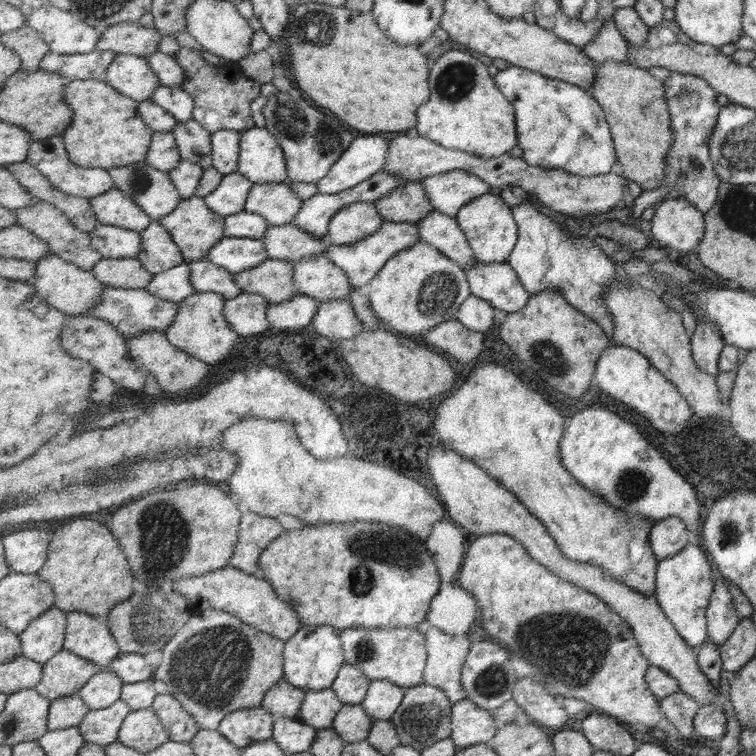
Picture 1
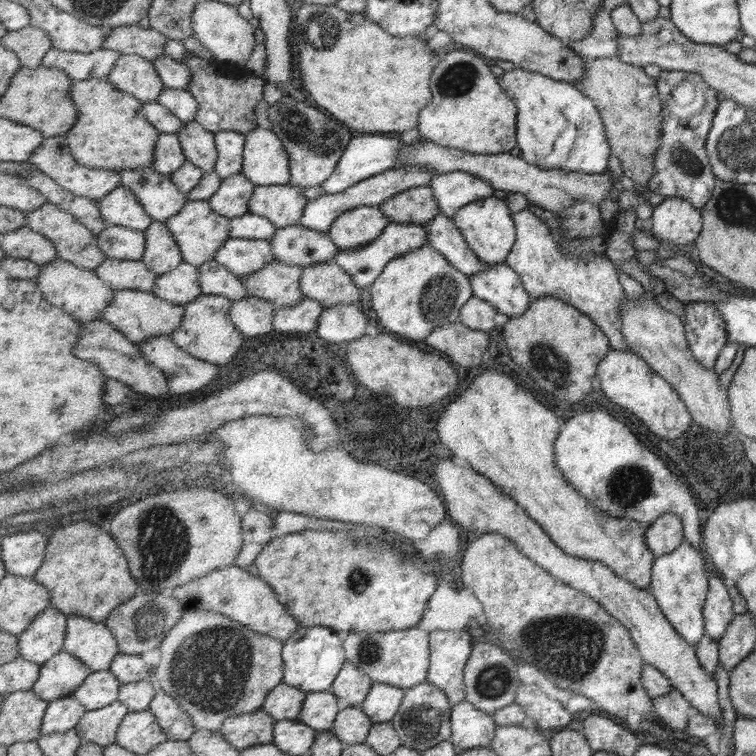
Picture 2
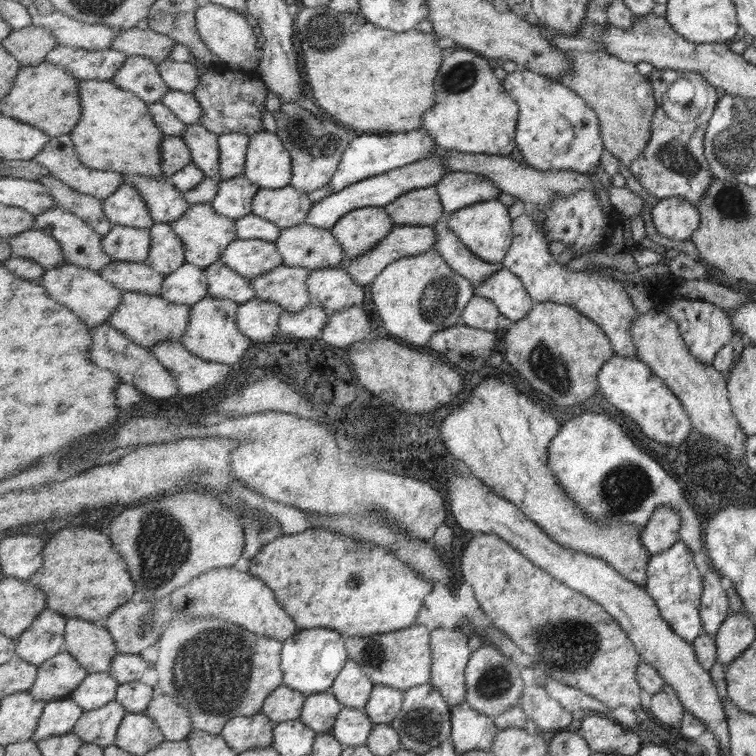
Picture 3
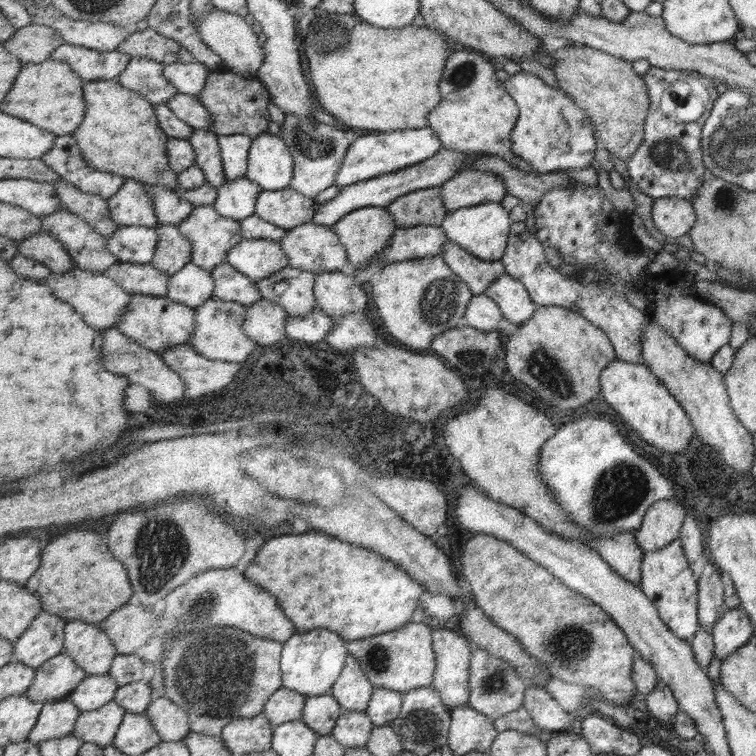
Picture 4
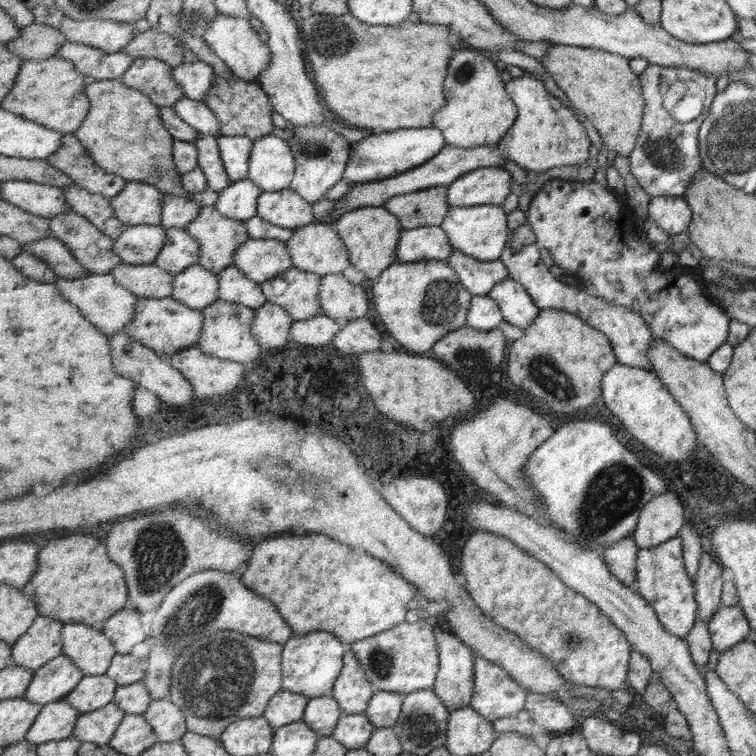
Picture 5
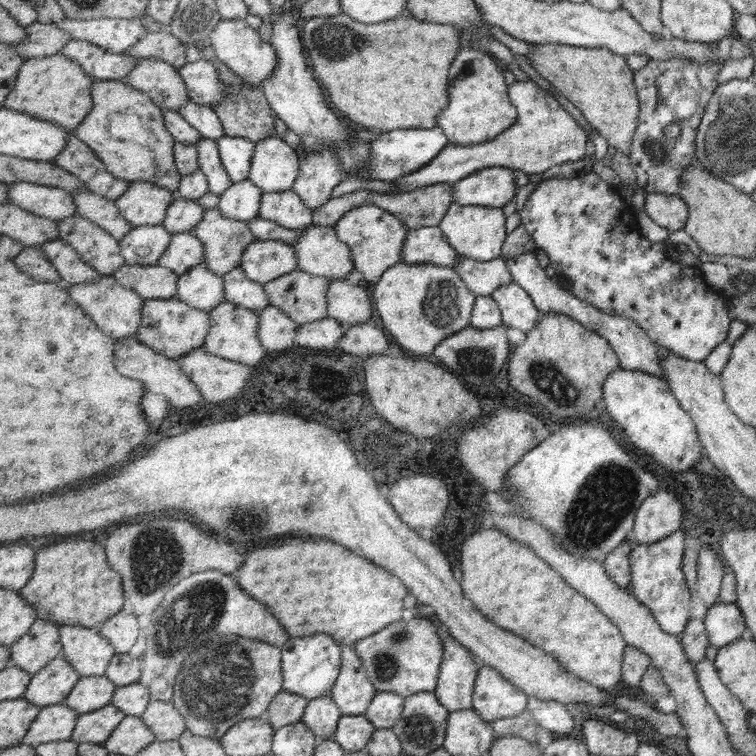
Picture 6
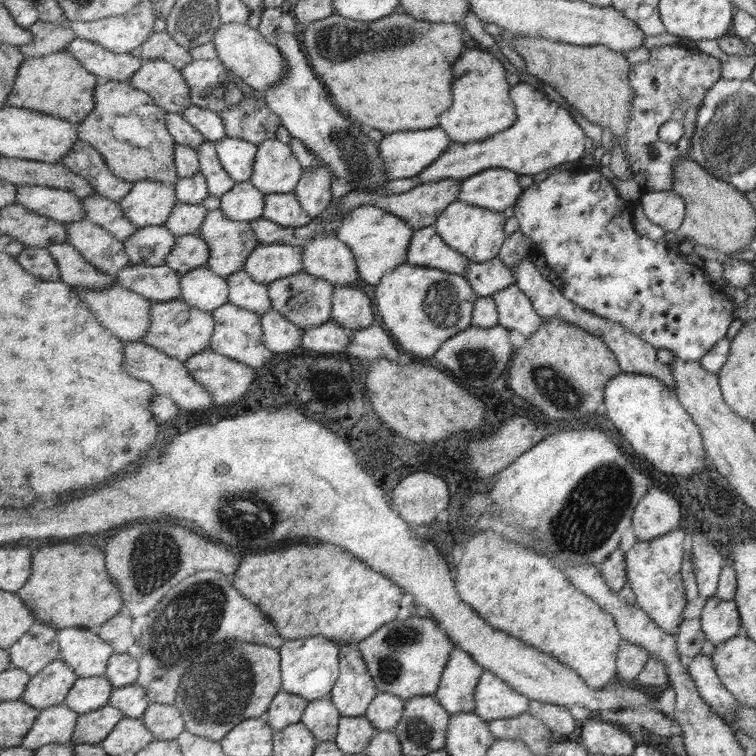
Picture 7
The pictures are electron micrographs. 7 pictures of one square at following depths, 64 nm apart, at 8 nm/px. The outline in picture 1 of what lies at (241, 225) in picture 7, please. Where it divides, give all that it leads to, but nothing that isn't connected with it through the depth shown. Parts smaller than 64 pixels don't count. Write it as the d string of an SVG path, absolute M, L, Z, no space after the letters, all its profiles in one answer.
M196 194L189 198L183 198L181 204L171 214L162 217L159 222L171 233L184 261L201 261L208 257L209 251L224 237L226 217L213 212L208 207L204 198Z

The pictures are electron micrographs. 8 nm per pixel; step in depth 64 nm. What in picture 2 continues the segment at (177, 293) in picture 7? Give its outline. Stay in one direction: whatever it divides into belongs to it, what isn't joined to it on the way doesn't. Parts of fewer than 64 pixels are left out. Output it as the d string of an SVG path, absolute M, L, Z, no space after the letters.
M107 258L95 272L115 290L154 292L158 274L142 261Z

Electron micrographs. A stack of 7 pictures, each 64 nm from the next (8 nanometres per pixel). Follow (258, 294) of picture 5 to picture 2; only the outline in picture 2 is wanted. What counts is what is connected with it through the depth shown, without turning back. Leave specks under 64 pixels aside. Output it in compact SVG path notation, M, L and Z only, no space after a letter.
M216 260L198 268L200 270L200 285L205 294L226 296L232 301L241 300L251 295L243 284L242 277L237 276Z

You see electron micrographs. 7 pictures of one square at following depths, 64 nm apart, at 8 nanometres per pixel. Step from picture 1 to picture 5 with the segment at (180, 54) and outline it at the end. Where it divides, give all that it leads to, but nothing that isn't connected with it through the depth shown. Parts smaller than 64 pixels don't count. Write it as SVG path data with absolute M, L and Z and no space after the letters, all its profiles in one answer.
M214 77L214 87L207 95L205 102L211 107L223 136L248 136L251 140L263 138L274 131L274 106L270 96L257 81L241 80L239 77Z

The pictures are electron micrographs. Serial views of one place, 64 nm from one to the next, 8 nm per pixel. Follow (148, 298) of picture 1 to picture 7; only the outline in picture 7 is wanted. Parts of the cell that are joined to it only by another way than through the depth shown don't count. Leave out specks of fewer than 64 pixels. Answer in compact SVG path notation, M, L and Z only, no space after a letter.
M183 298L152 303L152 325L144 342L160 349L161 352L184 363L198 352L211 348L210 344L216 327L212 312L195 308Z

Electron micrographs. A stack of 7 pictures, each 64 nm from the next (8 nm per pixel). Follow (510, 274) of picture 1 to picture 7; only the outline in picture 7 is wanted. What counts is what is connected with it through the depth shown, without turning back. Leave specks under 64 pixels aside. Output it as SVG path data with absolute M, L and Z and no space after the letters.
M516 283L496 292L492 297L498 306L501 326L516 330L528 339L544 323L545 318L537 314L532 300Z

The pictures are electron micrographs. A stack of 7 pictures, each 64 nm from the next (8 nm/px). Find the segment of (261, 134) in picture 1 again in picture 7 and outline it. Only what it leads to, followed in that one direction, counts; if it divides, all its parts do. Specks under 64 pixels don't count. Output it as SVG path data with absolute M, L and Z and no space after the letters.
M277 138L258 146L253 184L265 194L287 194L294 192L304 170L293 154L291 146Z

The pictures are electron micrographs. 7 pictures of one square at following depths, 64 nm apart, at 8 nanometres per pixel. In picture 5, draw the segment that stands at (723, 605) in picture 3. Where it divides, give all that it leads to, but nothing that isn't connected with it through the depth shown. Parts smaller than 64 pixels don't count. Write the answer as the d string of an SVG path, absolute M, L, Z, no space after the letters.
M702 552L698 560L694 581L694 600L700 619L709 622L717 608L721 608L722 566L712 554Z

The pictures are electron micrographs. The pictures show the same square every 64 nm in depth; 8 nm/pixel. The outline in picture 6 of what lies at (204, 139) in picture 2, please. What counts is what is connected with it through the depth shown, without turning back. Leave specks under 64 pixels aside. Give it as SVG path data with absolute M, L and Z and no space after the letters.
M202 137L197 148L200 169L207 175L210 192L222 195L234 182L223 166L217 139Z

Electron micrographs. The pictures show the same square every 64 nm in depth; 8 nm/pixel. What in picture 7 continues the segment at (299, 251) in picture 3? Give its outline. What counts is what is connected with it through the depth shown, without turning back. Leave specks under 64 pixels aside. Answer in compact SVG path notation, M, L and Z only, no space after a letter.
M320 232L314 239L303 246L304 248L304 270L313 276L317 276L335 286L353 286L358 279L358 266L353 260L352 248L340 239L335 232Z

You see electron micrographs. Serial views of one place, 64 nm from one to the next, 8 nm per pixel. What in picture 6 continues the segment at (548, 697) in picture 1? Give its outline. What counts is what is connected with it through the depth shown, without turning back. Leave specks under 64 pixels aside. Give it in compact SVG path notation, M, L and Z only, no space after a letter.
M535 696L528 698L528 711L543 728L556 737L566 736L575 731L575 718L569 714L566 704L556 700L539 700Z

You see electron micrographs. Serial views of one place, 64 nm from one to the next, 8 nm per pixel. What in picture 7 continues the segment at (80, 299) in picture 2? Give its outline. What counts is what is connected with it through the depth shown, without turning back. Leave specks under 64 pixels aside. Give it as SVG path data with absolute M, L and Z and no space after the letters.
M118 282L103 290L77 288L77 294L85 301L93 314L106 329L109 329L119 340L125 342L144 341L152 325L152 301L138 292L133 292Z

